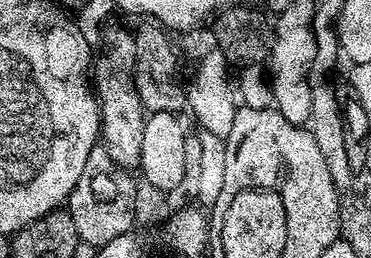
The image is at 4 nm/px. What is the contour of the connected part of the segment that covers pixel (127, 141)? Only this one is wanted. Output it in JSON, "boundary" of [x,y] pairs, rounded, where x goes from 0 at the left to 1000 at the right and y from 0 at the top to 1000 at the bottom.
{"boundary":[[[313,78],[270,120],[267,221],[253,260],[253,376],[270,419],[270,527],[296,620],[337,651],[375,647],[383,605],[383,512],[394,430],[367,353],[367,171],[372,147],[332,116]]]}

